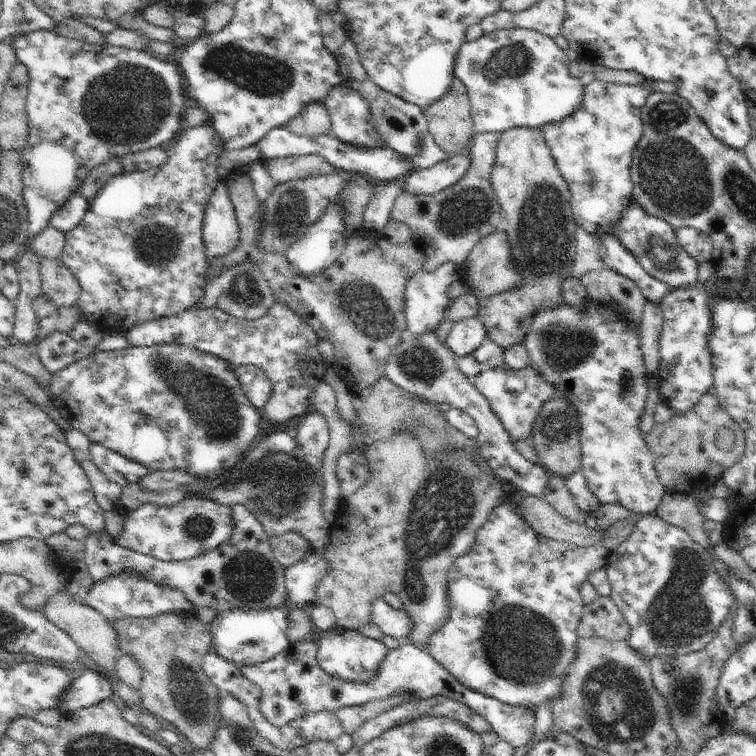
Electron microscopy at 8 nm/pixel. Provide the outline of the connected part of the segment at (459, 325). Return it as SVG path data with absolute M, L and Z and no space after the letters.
M474 317L456 321L445 342L459 360L463 356L471 355L485 340L486 329L482 322Z

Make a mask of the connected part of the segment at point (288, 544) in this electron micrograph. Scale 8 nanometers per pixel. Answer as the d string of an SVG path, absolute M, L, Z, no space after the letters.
M290 532L274 538L269 538L270 546L273 550L273 557L280 562L285 570L300 562L306 552L311 551L312 544L300 534L300 532Z

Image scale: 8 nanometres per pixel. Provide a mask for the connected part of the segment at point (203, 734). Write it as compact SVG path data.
M172 613L150 618L122 618L111 623L118 632L120 652L132 656L143 671L139 709L168 720L195 748L208 755L208 746L222 718L218 710L220 690L202 670L204 658L213 646L210 624L198 621L194 614Z

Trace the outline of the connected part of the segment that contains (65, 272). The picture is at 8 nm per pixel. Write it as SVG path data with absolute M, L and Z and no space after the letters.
M61 258L42 259L39 272L42 295L49 296L60 309L76 305L82 290L76 276L64 266Z

